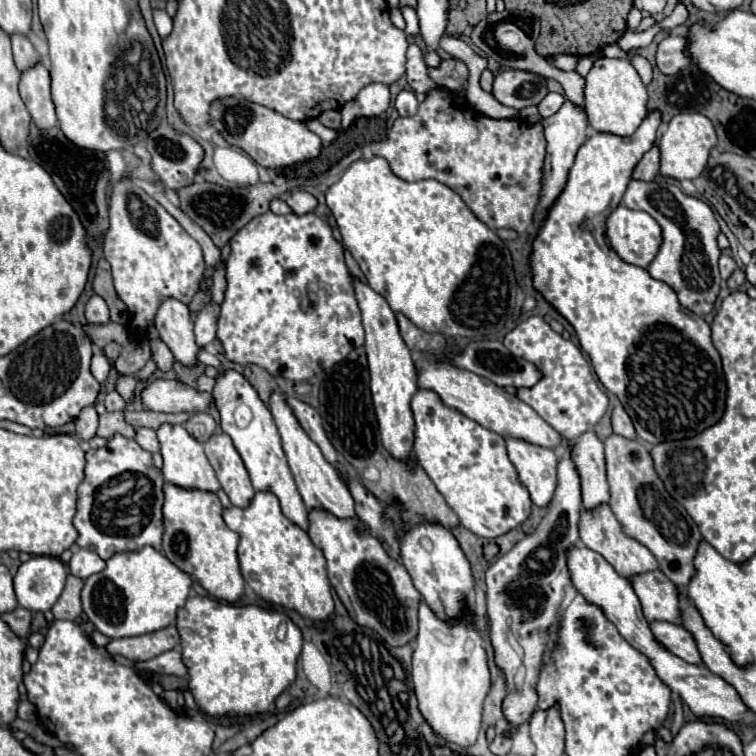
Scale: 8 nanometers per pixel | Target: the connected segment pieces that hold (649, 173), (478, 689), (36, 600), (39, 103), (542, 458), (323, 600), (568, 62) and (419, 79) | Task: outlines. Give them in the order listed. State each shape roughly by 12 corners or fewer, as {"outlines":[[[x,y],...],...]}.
{"outlines":[[[658,141],[638,161],[632,177],[652,181],[660,169]],[[422,601],[418,709],[438,737],[476,743],[490,671],[474,623]],[[30,557],[14,575],[16,599],[48,611],[68,571],[58,557]],[[42,63],[22,73],[18,89],[40,129],[58,125],[50,73]],[[506,439],[532,503],[548,507],[556,489],[552,449]],[[272,493],[226,509],[242,577],[312,621],[334,615],[322,551]],[[550,55],[548,63],[560,71],[574,71],[576,55]],[[408,47],[406,79],[414,93],[428,93],[436,83],[428,75],[422,51]]]}

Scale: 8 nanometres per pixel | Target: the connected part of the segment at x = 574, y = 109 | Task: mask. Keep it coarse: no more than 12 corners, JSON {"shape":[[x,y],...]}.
{"shape":[[572,101],[542,119],[548,141],[542,201],[534,221],[564,189],[588,139],[584,107]]}

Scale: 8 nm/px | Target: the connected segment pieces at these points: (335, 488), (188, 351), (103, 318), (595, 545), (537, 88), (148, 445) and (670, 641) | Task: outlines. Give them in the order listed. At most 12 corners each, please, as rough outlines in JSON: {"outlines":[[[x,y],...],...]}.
{"outlines":[[[270,411],[298,491],[312,509],[356,517],[354,499],[294,413]],[[166,299],[156,329],[178,363],[198,365],[194,317]],[[100,295],[86,305],[88,323],[108,323],[108,305]],[[608,505],[582,511],[580,539],[628,581],[658,569]],[[502,71],[494,97],[512,109],[538,105],[546,79],[530,71]],[[136,429],[142,449],[156,453],[160,449],[154,429]],[[650,623],[654,637],[674,655],[702,665],[696,641],[682,625]]]}

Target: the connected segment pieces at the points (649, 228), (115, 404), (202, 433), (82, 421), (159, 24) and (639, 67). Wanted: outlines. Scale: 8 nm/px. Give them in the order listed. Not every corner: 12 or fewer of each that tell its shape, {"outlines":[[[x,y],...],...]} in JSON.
{"outlines":[[[616,207],[606,221],[610,247],[648,267],[662,229],[646,211]],[[116,391],[106,397],[108,411],[124,411],[124,399]],[[194,413],[186,421],[188,433],[200,443],[218,427],[208,413]],[[82,409],[74,419],[76,437],[90,441],[98,429],[96,409]],[[154,11],[154,25],[160,37],[170,35],[172,17],[166,11]],[[640,55],[632,57],[642,83],[652,81],[652,65]]]}

